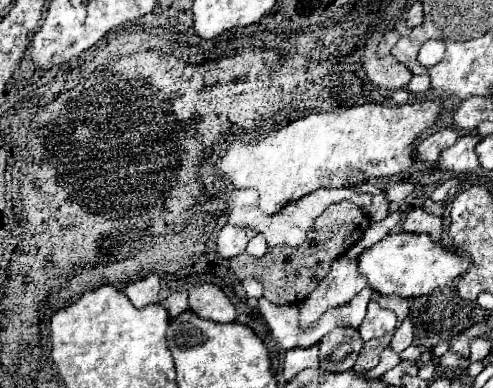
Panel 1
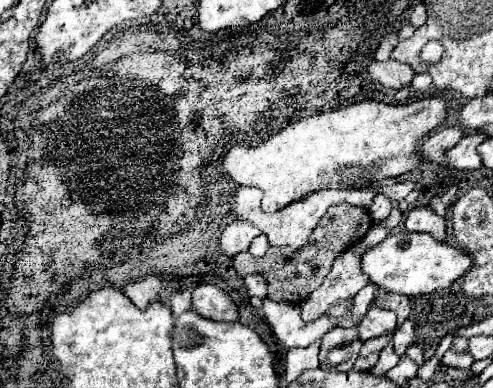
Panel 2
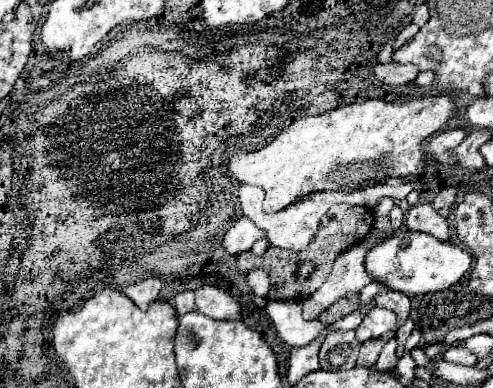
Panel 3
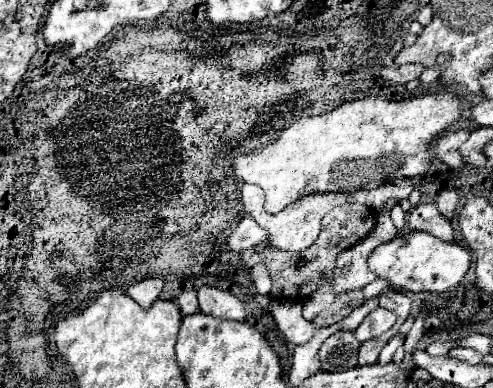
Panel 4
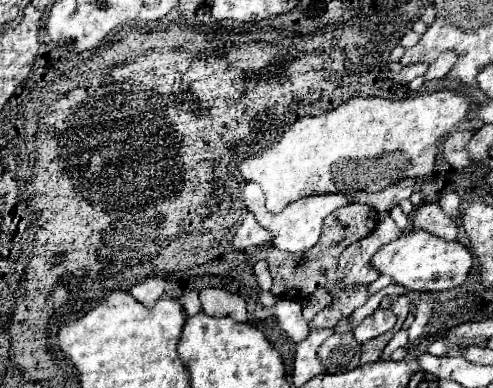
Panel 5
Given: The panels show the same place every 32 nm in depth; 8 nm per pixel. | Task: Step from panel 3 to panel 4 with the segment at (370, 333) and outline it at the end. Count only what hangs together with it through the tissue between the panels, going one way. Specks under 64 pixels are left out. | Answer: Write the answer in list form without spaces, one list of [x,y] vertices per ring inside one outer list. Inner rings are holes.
[[[376,308],[372,310],[364,322],[354,330],[356,334],[356,340],[358,342],[364,342],[364,340],[370,340],[370,338],[376,338],[380,334],[384,334],[386,330],[390,330],[396,322],[396,314],[392,310],[384,310],[384,308]]]

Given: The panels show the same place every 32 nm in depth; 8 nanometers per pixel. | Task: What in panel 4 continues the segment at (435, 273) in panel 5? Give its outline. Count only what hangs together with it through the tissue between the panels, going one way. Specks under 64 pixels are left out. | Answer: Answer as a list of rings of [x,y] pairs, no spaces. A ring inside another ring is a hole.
[[[404,232],[394,240],[380,244],[368,256],[368,268],[378,276],[390,282],[394,290],[404,292],[444,292],[462,282],[464,274],[472,264],[472,256],[466,248],[454,242],[436,240],[426,232]]]

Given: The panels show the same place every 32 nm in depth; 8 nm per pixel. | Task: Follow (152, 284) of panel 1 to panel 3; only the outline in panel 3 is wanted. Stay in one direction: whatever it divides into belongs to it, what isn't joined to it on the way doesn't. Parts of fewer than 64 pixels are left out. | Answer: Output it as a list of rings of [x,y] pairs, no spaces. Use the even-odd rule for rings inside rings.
[[[146,278],[146,280],[138,282],[138,284],[130,284],[124,292],[128,294],[128,298],[132,298],[132,302],[138,308],[146,310],[148,304],[158,298],[160,288],[162,288],[162,280],[160,278]]]

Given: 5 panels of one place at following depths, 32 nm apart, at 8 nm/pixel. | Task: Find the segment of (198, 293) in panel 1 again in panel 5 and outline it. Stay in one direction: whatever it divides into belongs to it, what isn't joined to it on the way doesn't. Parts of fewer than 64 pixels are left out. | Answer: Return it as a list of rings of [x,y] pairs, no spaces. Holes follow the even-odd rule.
[[[204,288],[200,290],[200,302],[202,302],[202,312],[208,316],[230,316],[234,320],[246,322],[246,302],[230,294],[228,290],[220,288]]]

